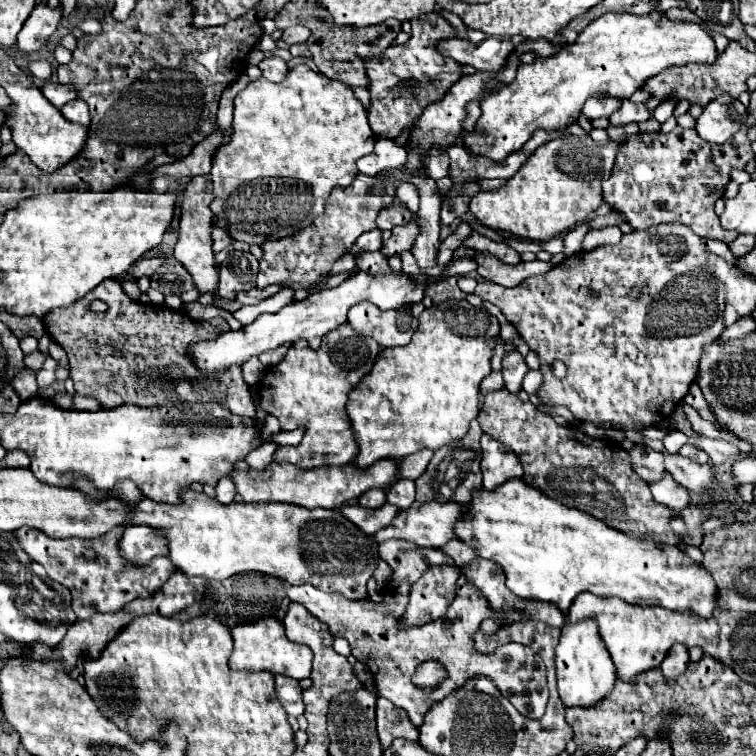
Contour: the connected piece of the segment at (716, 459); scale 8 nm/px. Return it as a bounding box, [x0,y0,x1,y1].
[696,436,738,464]

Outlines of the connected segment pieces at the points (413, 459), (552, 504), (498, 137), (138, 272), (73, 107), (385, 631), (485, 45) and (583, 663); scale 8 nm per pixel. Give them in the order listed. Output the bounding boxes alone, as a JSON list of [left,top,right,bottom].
[[386,449,433,491],[454,478,718,616],[466,12,718,162],[130,258,164,278],[60,98,90,126],[288,540,548,726],[438,38,514,72],[556,620,616,706]]

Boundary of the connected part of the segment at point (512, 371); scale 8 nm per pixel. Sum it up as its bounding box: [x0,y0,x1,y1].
[502,352,530,394]

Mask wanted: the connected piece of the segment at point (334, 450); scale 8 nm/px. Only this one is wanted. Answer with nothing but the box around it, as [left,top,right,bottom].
[260,324,382,468]

